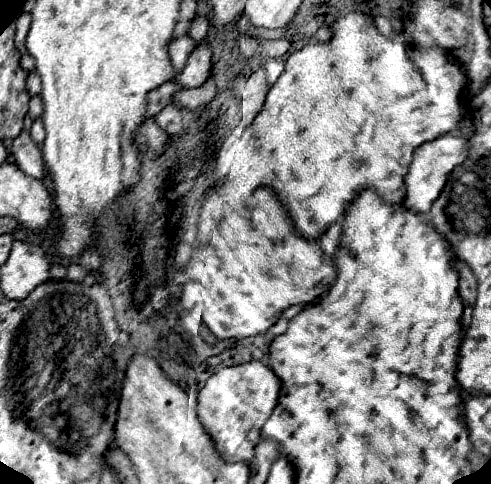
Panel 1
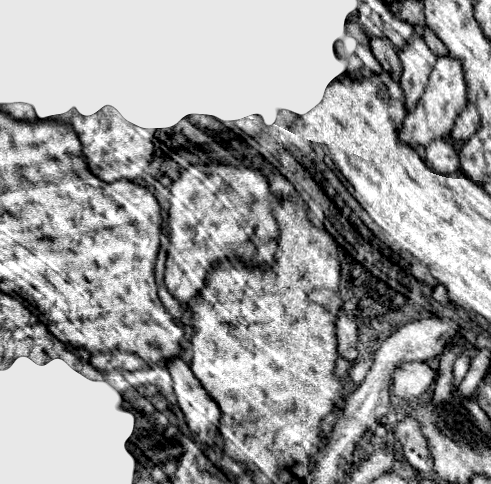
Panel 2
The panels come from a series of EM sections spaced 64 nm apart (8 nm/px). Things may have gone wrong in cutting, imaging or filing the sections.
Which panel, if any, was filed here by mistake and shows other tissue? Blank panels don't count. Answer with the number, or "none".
none

